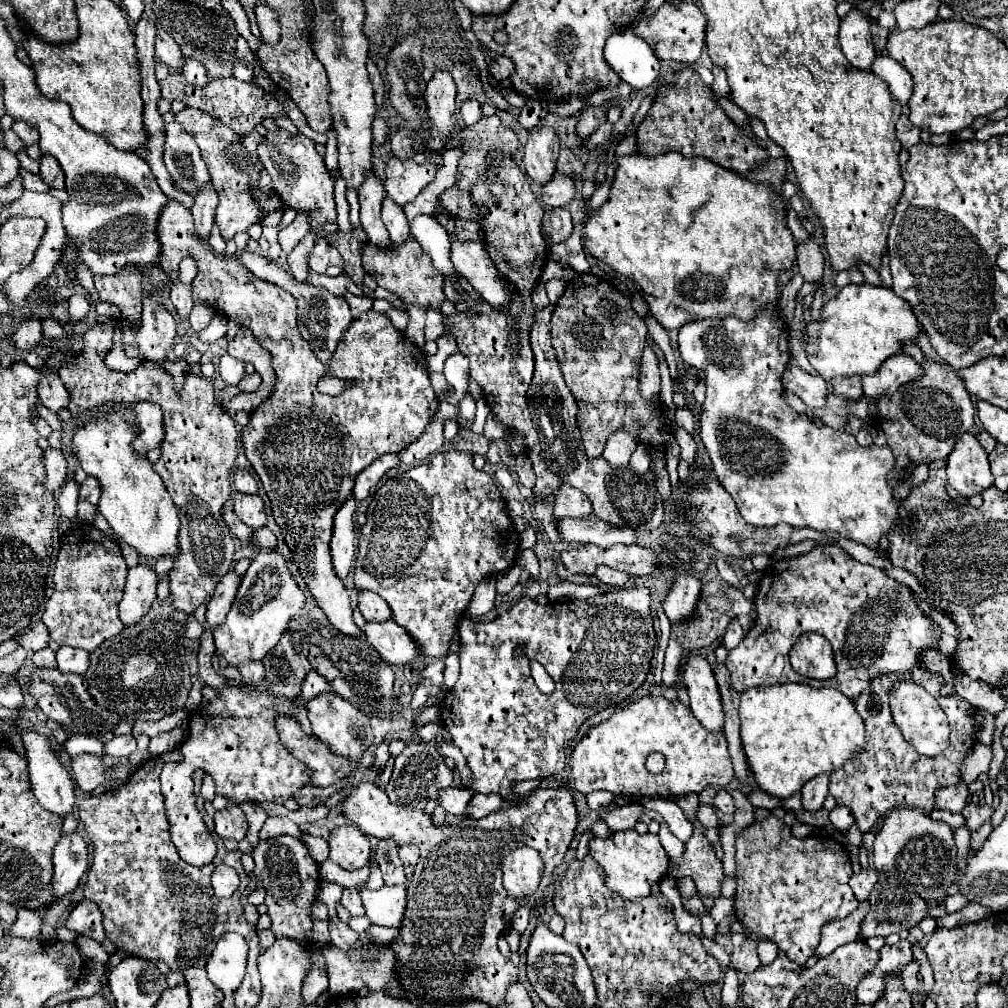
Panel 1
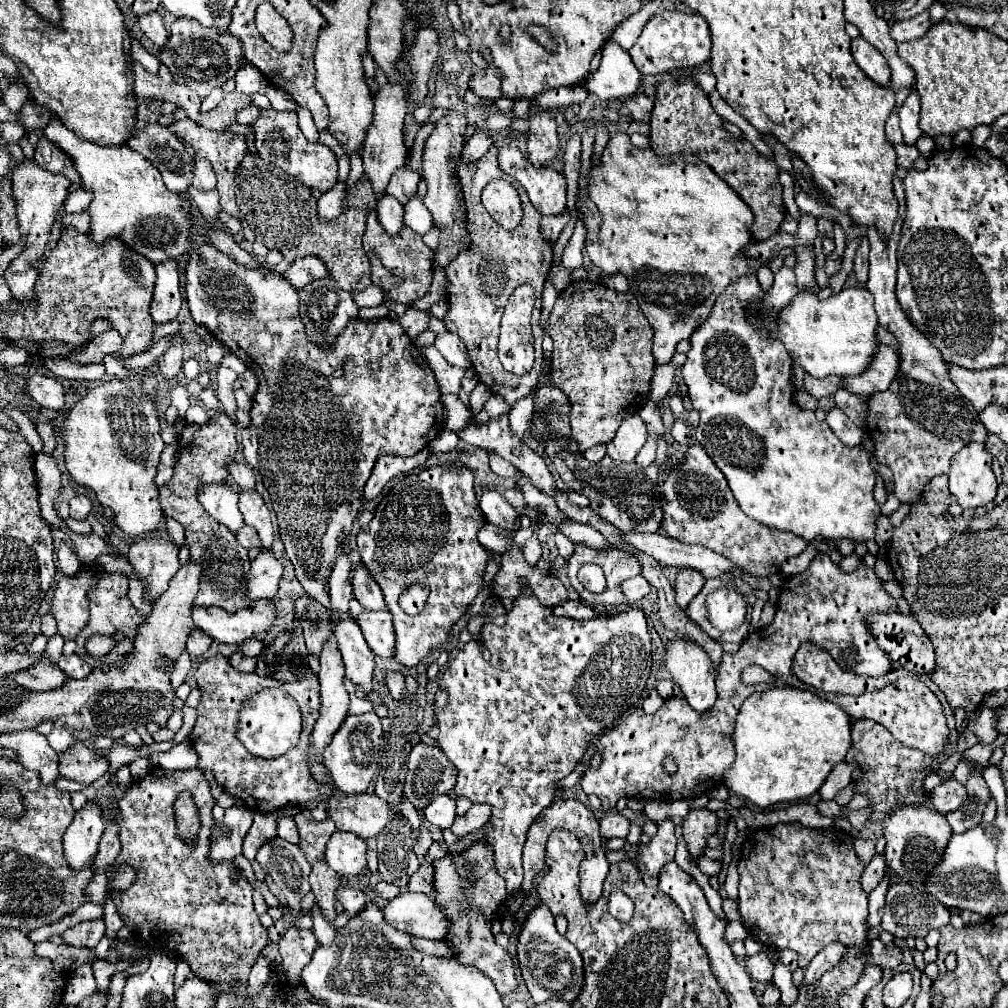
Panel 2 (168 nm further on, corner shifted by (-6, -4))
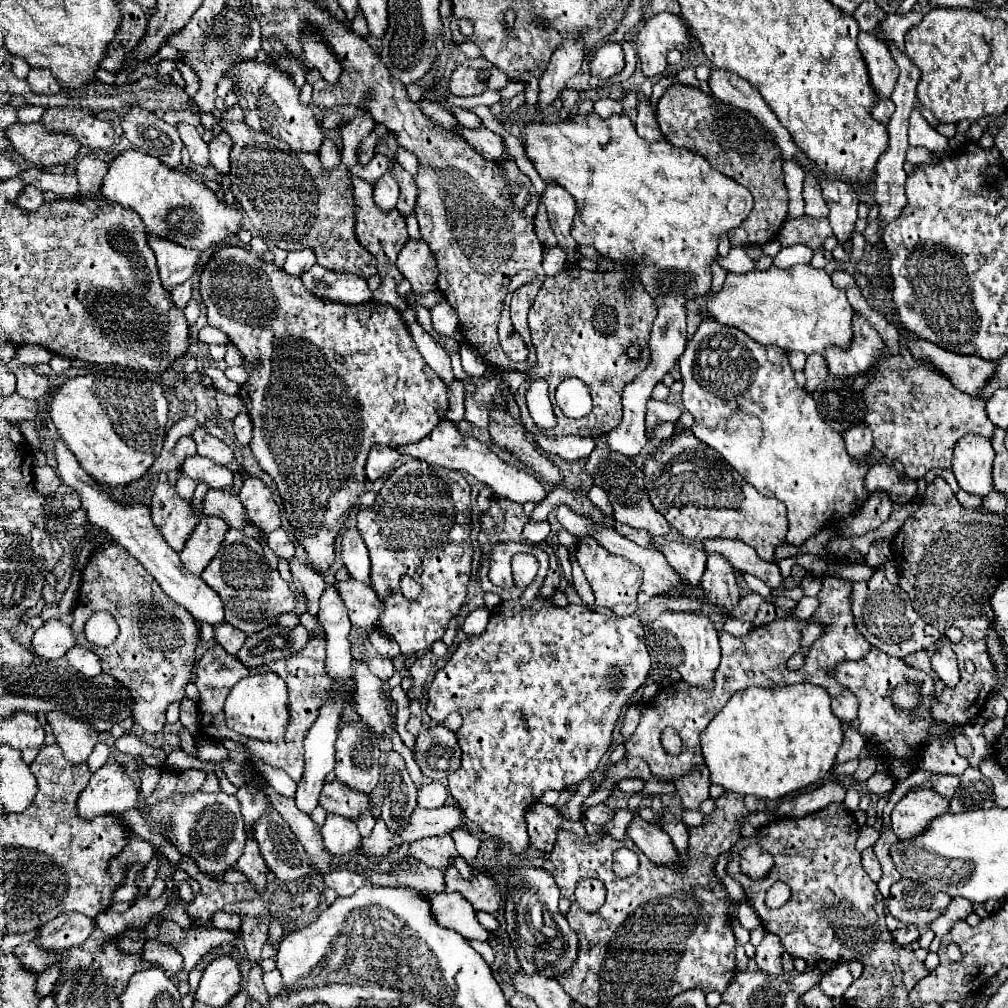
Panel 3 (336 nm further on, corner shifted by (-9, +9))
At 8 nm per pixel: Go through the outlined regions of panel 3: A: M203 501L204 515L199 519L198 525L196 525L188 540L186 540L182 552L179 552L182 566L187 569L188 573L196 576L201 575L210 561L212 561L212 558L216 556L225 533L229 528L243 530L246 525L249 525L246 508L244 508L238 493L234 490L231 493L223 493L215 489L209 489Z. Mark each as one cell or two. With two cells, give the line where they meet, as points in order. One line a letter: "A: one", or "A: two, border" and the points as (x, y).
A: two, border (204, 514), (219, 516), (229, 527)

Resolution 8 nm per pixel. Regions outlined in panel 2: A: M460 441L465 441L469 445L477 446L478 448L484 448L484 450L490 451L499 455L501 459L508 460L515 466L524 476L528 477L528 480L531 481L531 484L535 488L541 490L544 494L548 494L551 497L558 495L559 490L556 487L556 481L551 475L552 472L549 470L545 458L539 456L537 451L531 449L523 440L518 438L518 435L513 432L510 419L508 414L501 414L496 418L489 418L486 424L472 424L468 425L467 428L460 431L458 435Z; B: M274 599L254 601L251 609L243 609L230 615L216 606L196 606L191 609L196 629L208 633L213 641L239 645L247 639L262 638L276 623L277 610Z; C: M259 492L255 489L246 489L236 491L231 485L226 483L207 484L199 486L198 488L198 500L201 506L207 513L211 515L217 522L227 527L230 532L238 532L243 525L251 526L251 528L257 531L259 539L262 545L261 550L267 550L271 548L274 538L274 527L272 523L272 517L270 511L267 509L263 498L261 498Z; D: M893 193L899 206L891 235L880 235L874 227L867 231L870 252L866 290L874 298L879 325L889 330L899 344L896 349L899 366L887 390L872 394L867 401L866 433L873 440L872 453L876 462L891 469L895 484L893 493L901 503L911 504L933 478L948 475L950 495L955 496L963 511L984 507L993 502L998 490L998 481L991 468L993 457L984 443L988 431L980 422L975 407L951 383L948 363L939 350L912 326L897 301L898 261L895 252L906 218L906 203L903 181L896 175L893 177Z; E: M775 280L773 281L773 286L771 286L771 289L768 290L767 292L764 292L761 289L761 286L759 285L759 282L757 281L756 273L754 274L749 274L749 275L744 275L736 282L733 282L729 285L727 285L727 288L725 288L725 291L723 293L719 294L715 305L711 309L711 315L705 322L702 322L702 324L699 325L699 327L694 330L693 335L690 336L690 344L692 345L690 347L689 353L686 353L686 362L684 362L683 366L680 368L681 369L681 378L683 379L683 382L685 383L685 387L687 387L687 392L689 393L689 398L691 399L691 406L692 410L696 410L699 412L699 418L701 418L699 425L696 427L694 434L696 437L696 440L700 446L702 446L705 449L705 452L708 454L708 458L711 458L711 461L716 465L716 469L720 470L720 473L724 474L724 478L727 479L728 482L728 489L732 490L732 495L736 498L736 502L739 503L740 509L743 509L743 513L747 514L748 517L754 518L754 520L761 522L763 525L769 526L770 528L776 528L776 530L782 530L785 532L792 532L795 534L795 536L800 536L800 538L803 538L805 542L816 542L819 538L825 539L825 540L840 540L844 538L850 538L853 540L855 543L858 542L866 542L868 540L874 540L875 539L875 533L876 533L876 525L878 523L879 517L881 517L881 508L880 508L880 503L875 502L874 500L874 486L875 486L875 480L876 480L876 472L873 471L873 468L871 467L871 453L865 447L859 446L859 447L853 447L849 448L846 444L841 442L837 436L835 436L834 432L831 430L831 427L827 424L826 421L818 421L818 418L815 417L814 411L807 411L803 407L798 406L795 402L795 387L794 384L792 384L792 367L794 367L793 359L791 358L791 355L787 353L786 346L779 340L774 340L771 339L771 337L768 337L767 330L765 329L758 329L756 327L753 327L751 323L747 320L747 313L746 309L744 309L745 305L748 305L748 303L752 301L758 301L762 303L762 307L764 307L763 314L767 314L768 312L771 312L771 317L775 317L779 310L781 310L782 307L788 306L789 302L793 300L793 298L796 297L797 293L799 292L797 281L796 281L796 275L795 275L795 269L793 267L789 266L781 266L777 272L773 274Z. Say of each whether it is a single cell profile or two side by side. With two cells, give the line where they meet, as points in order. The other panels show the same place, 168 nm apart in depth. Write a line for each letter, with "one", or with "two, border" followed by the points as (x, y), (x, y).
A: one
B: one
C: two, border (238, 491), (237, 505), (245, 524)
D: two, border (983, 443), (971, 441), (960, 449), (949, 460), (948, 474)
E: one

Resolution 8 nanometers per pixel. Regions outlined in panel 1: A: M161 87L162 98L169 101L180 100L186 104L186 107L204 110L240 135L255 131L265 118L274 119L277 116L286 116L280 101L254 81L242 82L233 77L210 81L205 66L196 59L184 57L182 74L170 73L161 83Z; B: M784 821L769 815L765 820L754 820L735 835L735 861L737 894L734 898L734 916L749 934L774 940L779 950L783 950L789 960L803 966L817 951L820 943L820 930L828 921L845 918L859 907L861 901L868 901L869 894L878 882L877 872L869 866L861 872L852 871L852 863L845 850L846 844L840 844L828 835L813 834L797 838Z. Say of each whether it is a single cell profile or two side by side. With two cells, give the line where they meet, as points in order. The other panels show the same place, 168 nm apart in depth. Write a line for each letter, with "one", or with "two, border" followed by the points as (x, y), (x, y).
A: two, border (182, 74), (186, 80), (198, 87), (202, 87), (209, 81)
B: two, border (853, 872), (847, 883), (859, 902)

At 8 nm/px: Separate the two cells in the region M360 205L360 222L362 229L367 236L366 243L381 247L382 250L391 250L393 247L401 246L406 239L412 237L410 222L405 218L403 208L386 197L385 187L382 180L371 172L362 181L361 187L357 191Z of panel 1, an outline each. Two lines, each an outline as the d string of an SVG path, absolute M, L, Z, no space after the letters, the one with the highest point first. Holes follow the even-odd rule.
M374 172L367 174L357 193L360 222L367 236L366 243L372 243L382 250L393 249L396 245L391 241L389 231L382 220L382 202L386 198L382 180Z
M386 197L382 202L382 220L395 245L401 246L406 239L412 237L410 222L405 218L403 208L391 198Z

